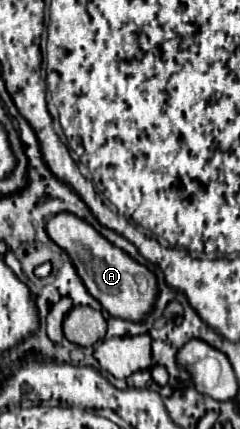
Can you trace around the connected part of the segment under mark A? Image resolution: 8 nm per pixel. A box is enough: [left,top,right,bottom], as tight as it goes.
[46,213,156,321]

